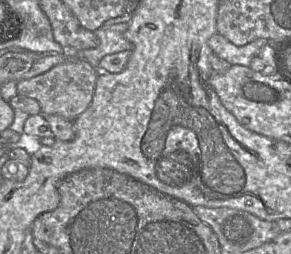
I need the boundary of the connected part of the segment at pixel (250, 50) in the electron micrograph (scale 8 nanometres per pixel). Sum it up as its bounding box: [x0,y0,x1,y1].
[208,33,270,67]

